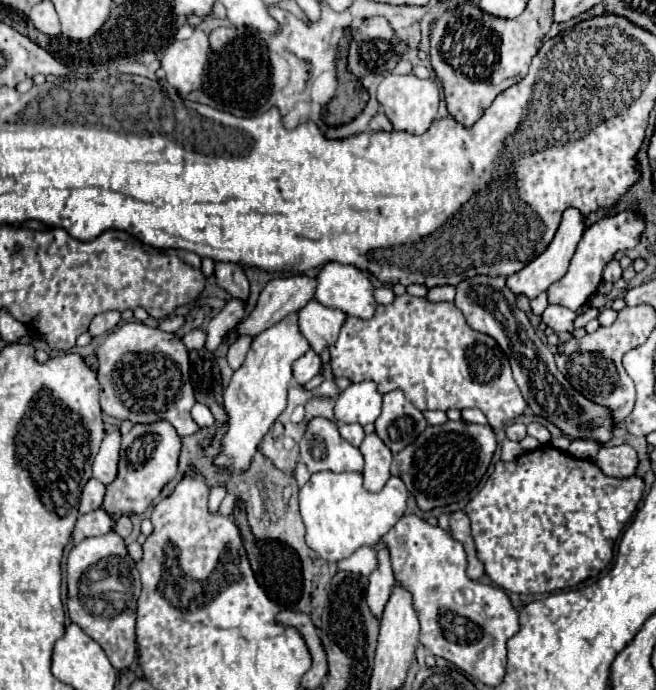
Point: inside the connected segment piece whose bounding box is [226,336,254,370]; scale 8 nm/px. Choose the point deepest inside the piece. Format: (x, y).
(238, 348)

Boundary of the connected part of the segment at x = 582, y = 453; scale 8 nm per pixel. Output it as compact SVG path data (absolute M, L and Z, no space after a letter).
M573 440L567 453L578 459L594 459L598 451L598 444L591 440Z

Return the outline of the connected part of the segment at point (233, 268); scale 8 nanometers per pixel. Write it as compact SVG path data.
M216 264L216 282L224 290L232 294L232 298L238 298L242 302L248 302L250 296L250 284L246 280L246 274L242 266L236 264Z

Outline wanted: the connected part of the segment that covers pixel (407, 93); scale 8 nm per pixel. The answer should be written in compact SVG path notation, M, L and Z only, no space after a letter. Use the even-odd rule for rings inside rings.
M388 74L378 86L378 102L394 130L404 130L410 134L424 134L436 118L440 90L438 90L438 84L434 78L420 80L414 74L406 74L406 76Z

